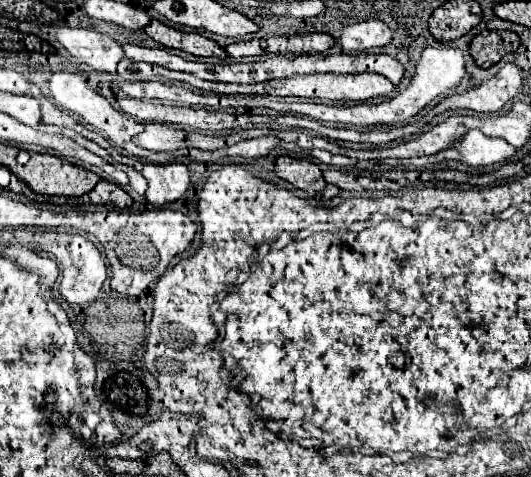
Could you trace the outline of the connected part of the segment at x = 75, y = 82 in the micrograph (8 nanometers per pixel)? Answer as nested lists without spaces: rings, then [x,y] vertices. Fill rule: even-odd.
[[[58,72],[58,74],[52,74],[50,78],[50,90],[52,90],[52,98],[54,98],[54,104],[68,110],[68,112],[74,112],[78,114],[80,118],[84,118],[84,122],[88,126],[92,126],[94,130],[98,130],[104,138],[108,138],[112,144],[116,144],[118,148],[124,148],[128,154],[134,154],[134,156],[144,156],[144,158],[150,158],[154,160],[156,164],[166,164],[170,158],[164,156],[164,154],[158,154],[158,152],[150,152],[150,150],[144,150],[144,148],[138,148],[132,138],[136,134],[140,134],[144,130],[144,124],[142,122],[136,122],[134,118],[118,112],[112,108],[112,104],[100,96],[96,90],[92,90],[86,80],[80,76],[80,74],[70,74],[70,72]]]

